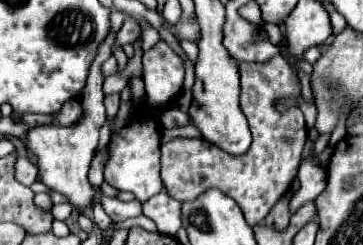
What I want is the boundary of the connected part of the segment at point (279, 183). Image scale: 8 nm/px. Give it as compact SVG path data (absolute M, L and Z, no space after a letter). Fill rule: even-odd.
M276 56L266 64L240 64L242 80L242 112L250 124L252 146L244 156L230 156L212 146L204 138L174 138L162 144L162 182L168 196L178 202L196 200L202 192L218 188L234 198L250 226L260 224L274 204L286 194L290 182L296 178L306 144L306 124L300 108L296 114L278 110L276 102L286 98L300 98L300 78L290 68L284 56Z

